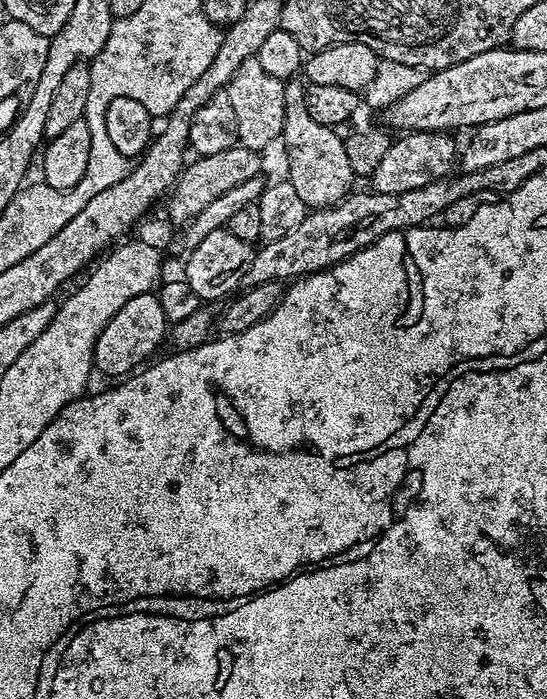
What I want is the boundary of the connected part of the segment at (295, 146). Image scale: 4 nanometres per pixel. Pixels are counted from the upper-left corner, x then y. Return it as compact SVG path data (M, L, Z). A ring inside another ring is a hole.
M305 101L286 106L283 144L289 156L287 183L298 190L298 196L309 209L327 208L349 195L351 188L348 187L354 181L354 173L346 158L341 133L335 128L322 126L322 122L314 122L314 118L310 118L310 110L306 110Z

